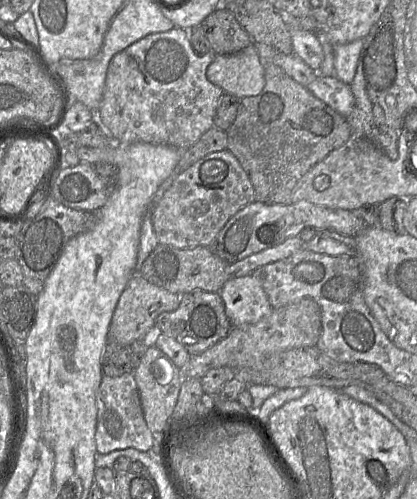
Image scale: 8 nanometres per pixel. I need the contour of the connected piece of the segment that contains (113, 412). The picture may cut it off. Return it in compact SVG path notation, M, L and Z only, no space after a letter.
M125 373L118 377L103 375L96 392L96 406L95 442L97 453L108 454L115 450L127 448L134 448L142 452L151 450L154 445L155 435L145 421L133 373Z

